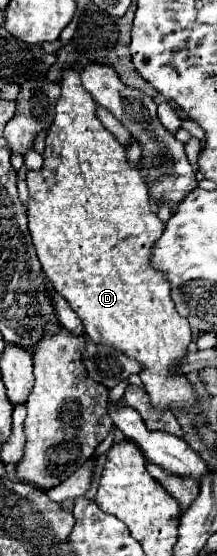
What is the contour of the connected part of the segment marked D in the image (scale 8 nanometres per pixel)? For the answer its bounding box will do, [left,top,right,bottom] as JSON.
[27,67,197,409]

